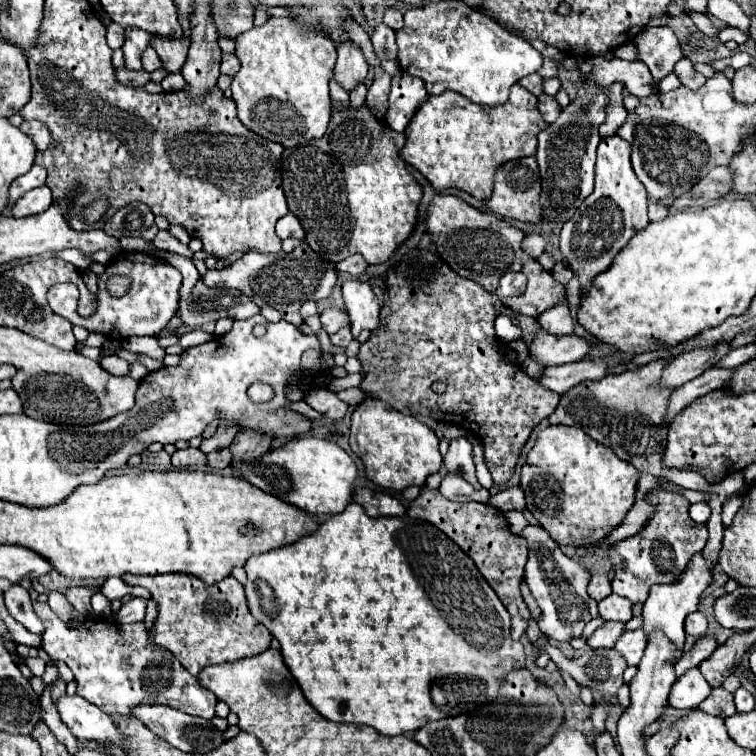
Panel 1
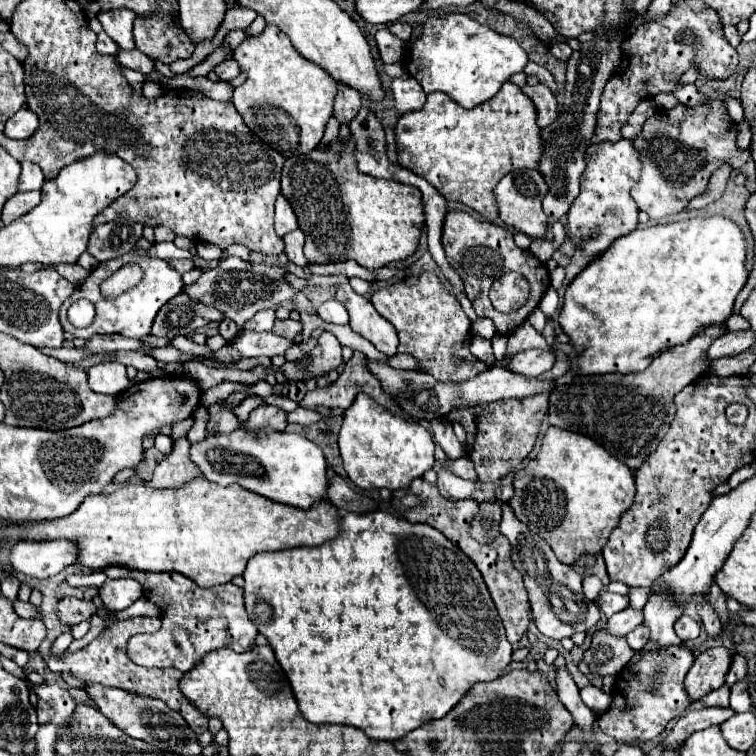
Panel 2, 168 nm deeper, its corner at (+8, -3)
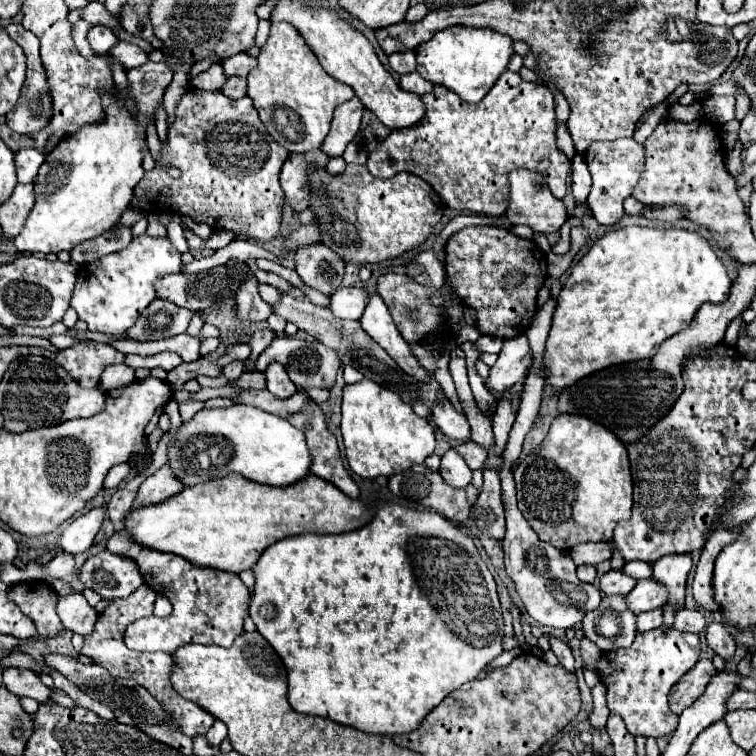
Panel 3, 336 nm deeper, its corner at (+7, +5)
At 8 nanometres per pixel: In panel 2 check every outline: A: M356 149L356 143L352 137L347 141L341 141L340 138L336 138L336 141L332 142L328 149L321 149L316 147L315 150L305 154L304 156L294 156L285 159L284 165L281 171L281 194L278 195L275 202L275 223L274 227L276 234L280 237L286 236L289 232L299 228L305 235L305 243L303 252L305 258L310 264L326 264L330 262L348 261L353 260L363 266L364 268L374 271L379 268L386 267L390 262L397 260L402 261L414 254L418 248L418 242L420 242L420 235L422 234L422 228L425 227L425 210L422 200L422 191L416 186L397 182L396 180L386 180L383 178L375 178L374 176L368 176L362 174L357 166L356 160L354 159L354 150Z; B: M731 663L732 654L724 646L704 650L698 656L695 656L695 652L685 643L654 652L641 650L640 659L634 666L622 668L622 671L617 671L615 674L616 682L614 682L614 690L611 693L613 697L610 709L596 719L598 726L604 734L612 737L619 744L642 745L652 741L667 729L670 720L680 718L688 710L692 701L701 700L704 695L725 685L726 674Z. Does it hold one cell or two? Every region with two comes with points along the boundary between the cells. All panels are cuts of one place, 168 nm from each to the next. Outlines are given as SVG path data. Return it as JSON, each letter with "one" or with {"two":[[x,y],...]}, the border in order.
{"A":{"two":[[281,192],[290,202],[299,227]]},"B":{"two":[[695,656],[693,664],[683,681],[684,690],[691,701]]}}

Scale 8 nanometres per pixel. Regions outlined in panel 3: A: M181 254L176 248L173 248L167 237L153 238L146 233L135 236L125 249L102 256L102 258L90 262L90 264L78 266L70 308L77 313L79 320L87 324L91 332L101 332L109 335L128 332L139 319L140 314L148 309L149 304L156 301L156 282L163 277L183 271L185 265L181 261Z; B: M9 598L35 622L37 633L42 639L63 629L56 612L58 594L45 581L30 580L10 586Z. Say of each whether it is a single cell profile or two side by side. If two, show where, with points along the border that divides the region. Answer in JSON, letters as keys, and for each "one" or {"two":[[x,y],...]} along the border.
{"A":"one","B":"one"}

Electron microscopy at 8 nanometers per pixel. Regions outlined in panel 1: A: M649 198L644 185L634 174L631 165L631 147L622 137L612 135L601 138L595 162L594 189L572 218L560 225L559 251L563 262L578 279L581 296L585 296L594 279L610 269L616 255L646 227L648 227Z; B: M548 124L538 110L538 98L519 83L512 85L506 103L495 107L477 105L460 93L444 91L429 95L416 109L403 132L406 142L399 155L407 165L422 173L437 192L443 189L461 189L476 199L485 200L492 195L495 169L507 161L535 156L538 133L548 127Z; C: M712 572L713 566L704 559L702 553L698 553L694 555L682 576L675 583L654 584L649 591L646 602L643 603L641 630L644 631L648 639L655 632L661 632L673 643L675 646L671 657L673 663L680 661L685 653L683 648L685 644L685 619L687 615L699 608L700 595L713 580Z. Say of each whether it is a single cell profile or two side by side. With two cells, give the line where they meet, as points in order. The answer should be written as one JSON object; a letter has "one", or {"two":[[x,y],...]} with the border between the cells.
{"A":"one","B":"one","C":"one"}

